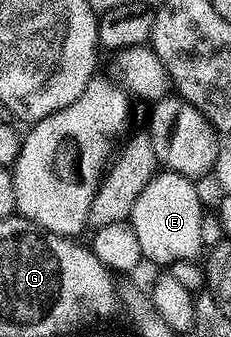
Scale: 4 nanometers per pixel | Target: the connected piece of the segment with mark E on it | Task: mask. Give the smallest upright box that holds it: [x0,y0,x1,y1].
[128,169,204,268]

